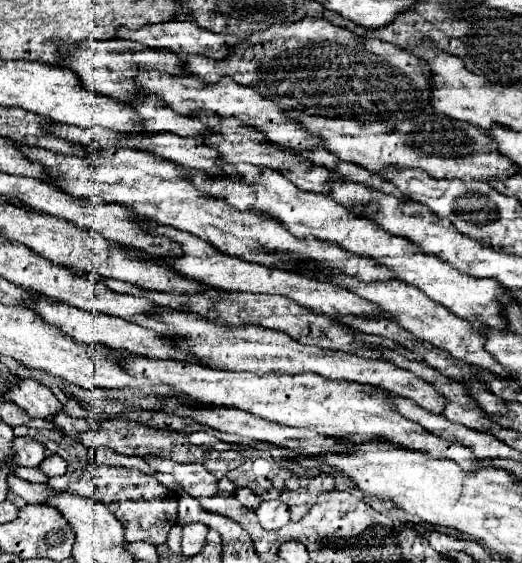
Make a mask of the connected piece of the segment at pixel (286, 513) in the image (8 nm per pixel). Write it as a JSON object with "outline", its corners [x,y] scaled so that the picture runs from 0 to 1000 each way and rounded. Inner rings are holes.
{"outline":[[[510,888],[490,906],[494,927],[506,941],[536,941],[556,927],[556,906],[540,888]]]}

